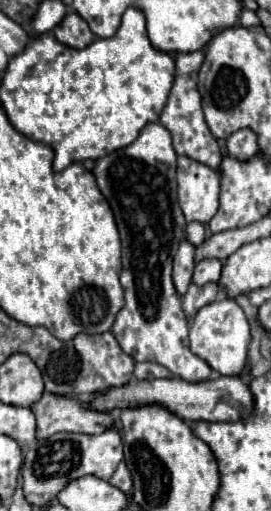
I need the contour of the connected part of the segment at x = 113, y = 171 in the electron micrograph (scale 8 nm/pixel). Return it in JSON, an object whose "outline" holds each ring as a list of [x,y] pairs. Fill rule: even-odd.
{"outline":[[[149,122],[133,144],[95,162],[93,176],[115,214],[123,244],[121,286],[125,288],[125,306],[111,330],[123,352],[135,362],[157,362],[187,382],[201,382],[209,378],[211,368],[189,350],[187,316],[171,278],[173,256],[187,226],[177,202],[175,164],[171,134],[159,122]]]}

